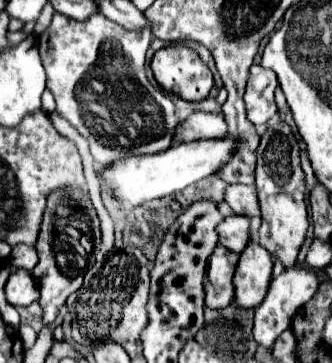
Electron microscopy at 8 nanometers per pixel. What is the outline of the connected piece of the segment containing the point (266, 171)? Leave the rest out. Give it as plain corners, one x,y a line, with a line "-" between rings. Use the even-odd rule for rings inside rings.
278,121
276,129
266,129
260,137
256,157
258,157
256,191
262,211
260,245
264,245
264,249
278,257
284,263
284,267
292,267
296,263
300,245
304,243
306,237
308,209
306,209
306,181
304,171
300,167
300,147
290,125

